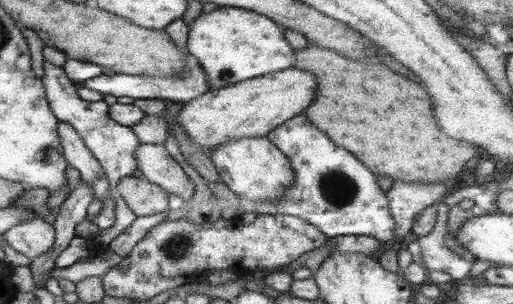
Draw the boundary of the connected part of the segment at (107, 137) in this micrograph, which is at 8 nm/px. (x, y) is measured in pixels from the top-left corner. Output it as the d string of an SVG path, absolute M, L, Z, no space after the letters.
M44 61L43 82L46 89L47 101L50 103L56 118L59 122L66 122L74 127L86 146L102 165L111 189L114 190L121 178L137 175L135 150L141 143L136 133L129 127L120 124L109 117L109 106L106 101L88 102L82 100L79 95L78 87L60 66L52 62Z

